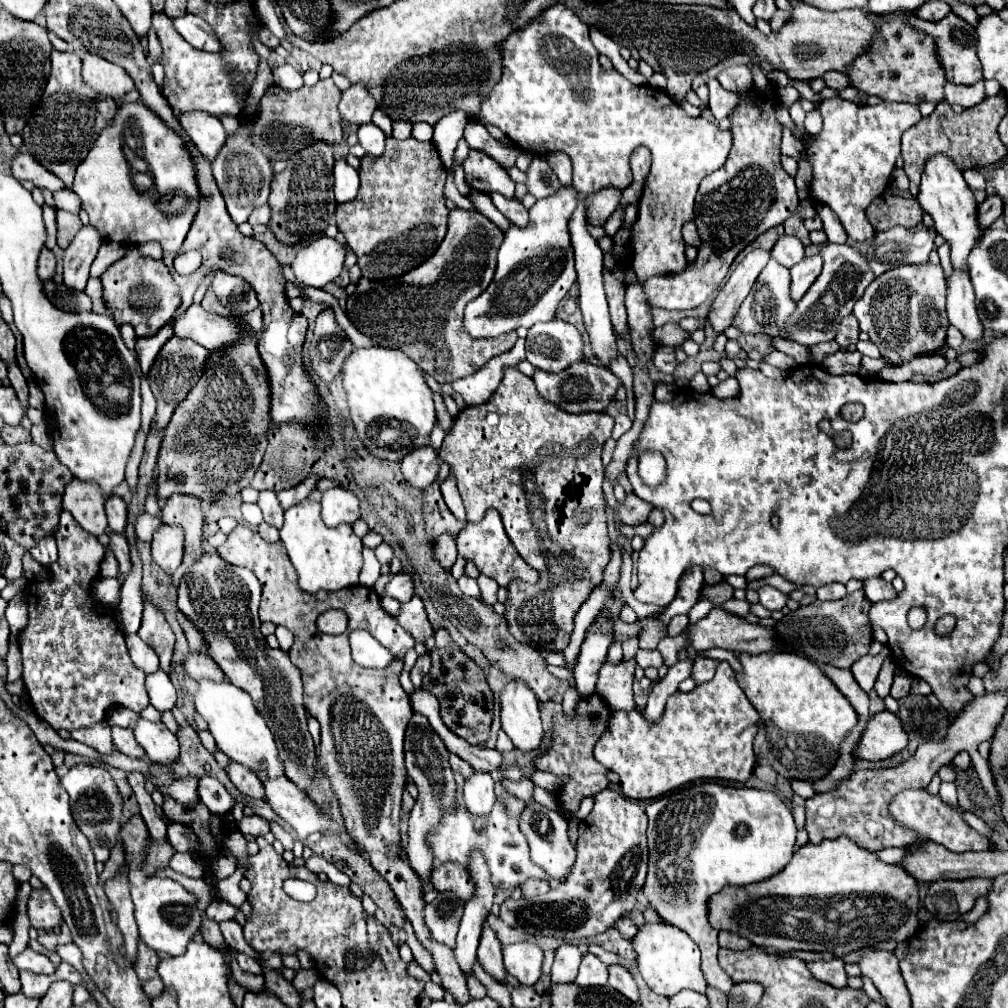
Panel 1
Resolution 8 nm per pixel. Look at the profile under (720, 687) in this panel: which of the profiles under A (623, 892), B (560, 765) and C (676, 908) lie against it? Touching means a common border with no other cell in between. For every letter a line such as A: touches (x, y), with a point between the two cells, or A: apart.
A: touches (631, 798)
B: touches (599, 739)
C: touches (686, 784)

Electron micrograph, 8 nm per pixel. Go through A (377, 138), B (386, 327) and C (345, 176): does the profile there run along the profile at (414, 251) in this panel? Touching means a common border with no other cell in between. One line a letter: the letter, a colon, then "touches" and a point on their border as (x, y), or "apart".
A: touches (383, 150)
B: touches (416, 265)
C: touches (357, 192)

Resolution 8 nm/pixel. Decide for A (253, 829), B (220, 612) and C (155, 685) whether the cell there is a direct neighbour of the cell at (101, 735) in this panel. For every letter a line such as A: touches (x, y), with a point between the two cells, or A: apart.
A: apart
B: apart
C: apart

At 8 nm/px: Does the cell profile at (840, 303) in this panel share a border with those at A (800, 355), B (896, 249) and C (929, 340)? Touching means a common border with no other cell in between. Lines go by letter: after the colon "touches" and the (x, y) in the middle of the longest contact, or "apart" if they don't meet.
A: touches (799, 342)
B: touches (870, 265)
C: touches (862, 295)

